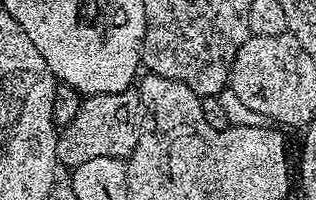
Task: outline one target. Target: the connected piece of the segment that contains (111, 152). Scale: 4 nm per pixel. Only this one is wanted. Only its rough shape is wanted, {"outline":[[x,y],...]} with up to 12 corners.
{"outline":[[89,95],[62,127],[56,161],[127,160],[136,148],[140,96]]}

